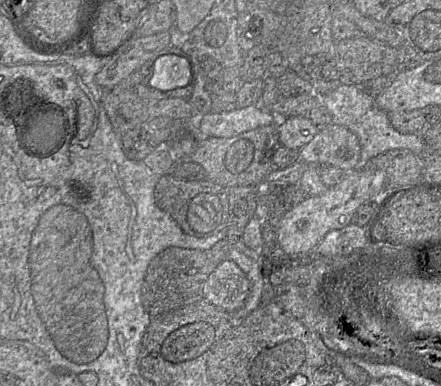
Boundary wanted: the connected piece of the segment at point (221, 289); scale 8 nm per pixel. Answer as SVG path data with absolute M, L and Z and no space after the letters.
M228 258L210 274L204 287L204 299L229 314L234 314L243 307L249 293L248 277Z

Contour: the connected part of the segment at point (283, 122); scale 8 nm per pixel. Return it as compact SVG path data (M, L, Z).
M307 115L280 118L278 120L278 143L293 150L300 150L319 132Z

